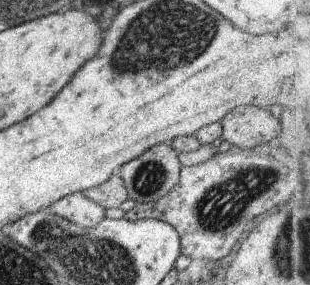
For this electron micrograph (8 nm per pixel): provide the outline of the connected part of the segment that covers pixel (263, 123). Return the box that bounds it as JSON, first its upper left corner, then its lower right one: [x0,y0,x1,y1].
[219,106,279,148]

